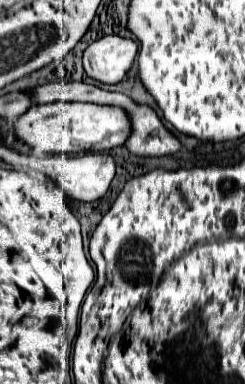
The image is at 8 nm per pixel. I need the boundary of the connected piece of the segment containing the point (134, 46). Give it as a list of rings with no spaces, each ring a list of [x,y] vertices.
[[[118,34],[102,36],[84,52],[84,70],[90,78],[104,84],[118,84],[132,68],[138,54],[138,42]]]

